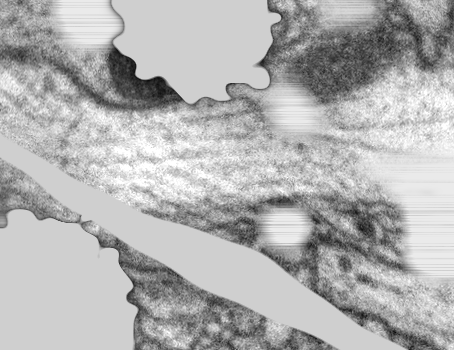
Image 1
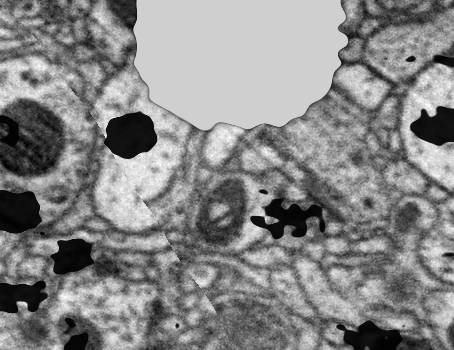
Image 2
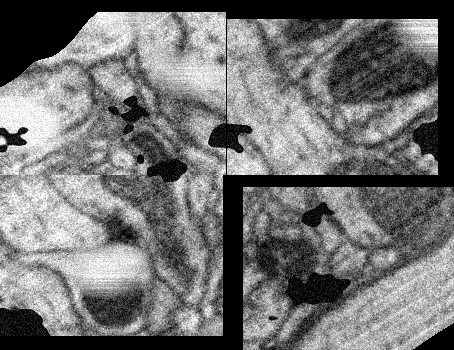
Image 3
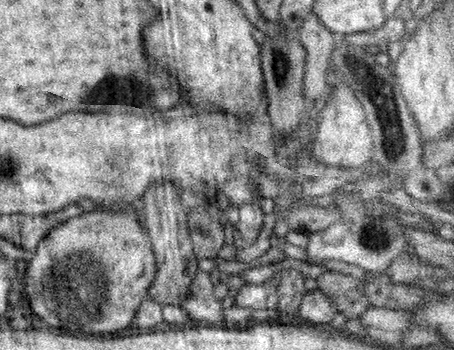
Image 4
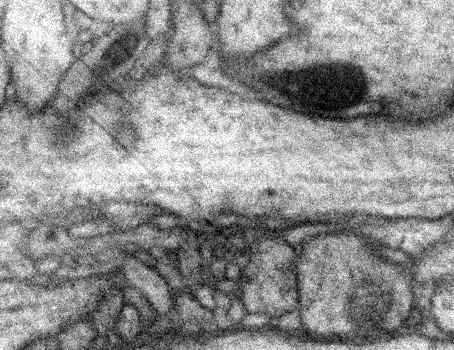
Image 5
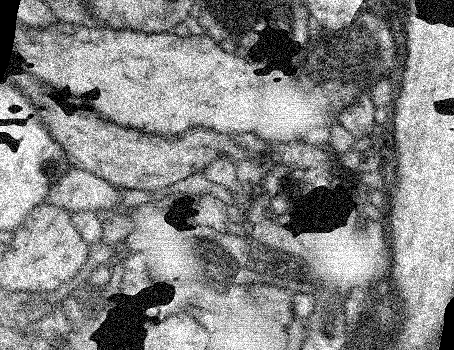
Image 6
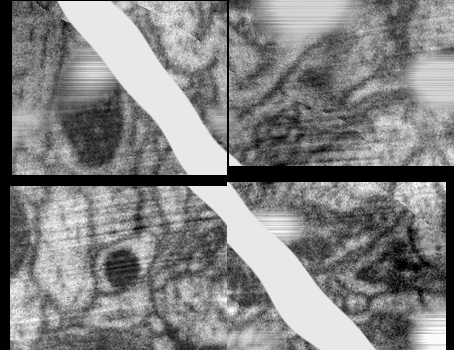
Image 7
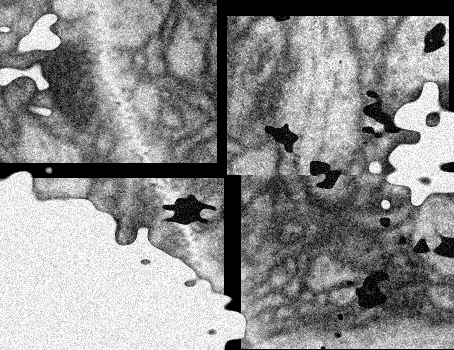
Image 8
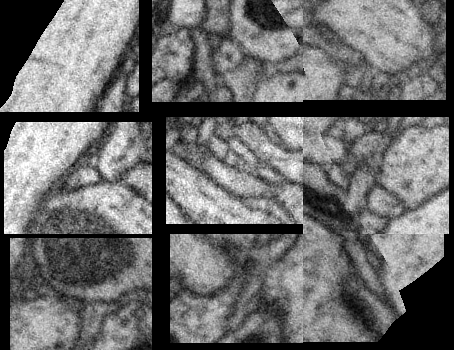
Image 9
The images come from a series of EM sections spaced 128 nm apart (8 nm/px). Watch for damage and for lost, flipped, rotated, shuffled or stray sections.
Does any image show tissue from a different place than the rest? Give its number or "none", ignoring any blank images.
2

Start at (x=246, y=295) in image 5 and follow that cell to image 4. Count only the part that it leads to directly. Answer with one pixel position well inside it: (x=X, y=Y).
(x=165, y=216)

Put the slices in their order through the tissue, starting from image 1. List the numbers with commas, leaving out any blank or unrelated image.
1, 5, 4, 9, 3, 6, 8, 7

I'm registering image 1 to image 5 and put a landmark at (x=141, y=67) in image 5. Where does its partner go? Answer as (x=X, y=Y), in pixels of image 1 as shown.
(x=321, y=50)

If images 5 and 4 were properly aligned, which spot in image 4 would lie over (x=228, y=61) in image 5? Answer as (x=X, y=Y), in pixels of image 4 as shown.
(x=240, y=66)

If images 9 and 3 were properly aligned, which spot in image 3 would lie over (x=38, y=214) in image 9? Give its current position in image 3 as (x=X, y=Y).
(x=435, y=248)

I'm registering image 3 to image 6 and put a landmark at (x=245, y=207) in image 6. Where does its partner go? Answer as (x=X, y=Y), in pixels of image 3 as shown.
(x=247, y=217)

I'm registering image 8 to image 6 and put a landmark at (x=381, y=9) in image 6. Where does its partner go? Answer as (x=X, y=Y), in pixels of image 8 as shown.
(x=413, y=283)

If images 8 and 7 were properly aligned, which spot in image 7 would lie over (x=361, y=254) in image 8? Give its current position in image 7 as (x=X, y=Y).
(x=365, y=266)

